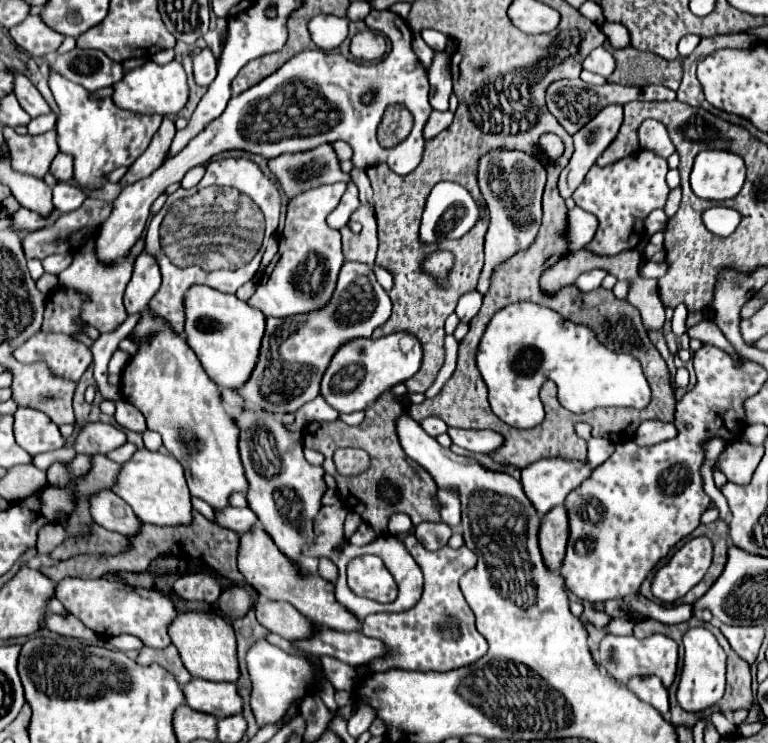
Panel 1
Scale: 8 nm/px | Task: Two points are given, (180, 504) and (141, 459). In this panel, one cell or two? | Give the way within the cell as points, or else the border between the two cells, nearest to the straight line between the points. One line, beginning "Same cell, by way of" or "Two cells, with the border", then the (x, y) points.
Same cell, by way of (161, 480)

